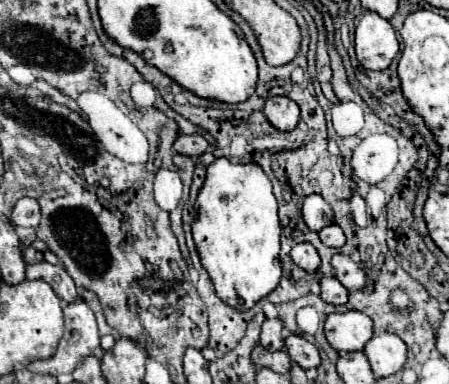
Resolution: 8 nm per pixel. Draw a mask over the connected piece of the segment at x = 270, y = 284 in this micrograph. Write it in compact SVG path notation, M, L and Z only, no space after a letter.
M218 157L208 169L204 185L196 199L196 219L192 223L194 243L202 261L202 267L208 271L216 295L226 301L230 307L246 311L256 301L266 297L276 289L282 269L280 269L280 223L276 213L276 197L272 193L272 183L262 167L254 161L248 163L230 163L226 157Z

